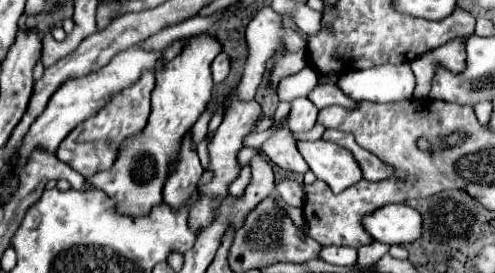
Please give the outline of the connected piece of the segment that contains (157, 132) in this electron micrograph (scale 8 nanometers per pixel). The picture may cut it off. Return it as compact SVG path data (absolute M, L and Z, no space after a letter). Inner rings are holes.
M199 33L189 39L189 47L171 59L169 63L161 63L161 69L155 71L155 87L151 95L151 115L149 123L141 135L123 143L121 155L115 165L107 171L101 171L87 181L97 189L105 191L117 205L117 211L125 215L147 215L149 209L161 203L161 189L167 179L167 165L173 157L179 155L181 139L191 125L195 125L197 117L205 109L205 101L211 97L213 79L211 79L211 61L217 53L221 53L221 43L215 35Z

